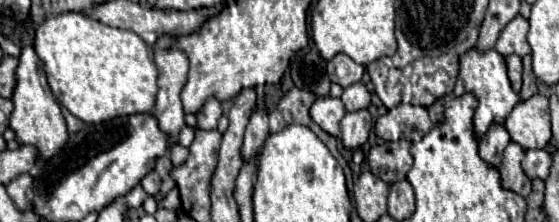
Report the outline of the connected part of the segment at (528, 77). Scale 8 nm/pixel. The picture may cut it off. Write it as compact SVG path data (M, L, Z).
M526 55L522 61L524 61L524 85L520 91L520 99L524 101L538 93L538 79L532 73L532 55Z

